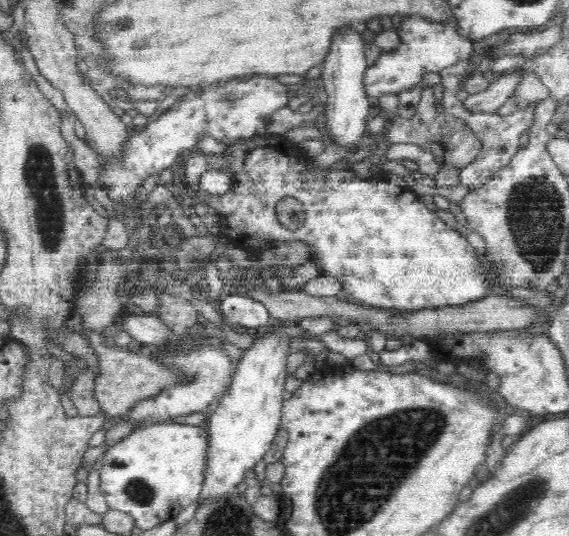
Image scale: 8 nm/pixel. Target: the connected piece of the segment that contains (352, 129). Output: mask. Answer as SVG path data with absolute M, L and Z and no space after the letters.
M344 28L333 38L327 56L322 60L322 75L320 83L327 93L327 130L329 136L339 142L341 146L353 146L360 142L365 134L367 118L371 113L371 98L367 96L363 76L367 63L365 63L365 50L363 37L355 28Z

